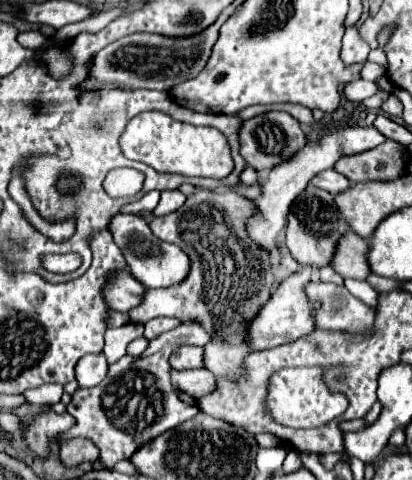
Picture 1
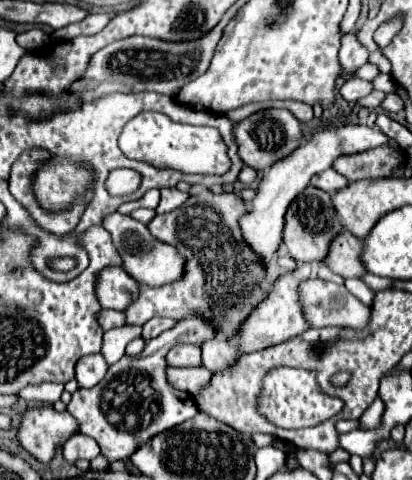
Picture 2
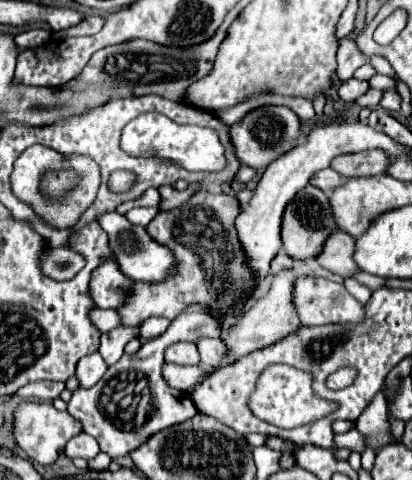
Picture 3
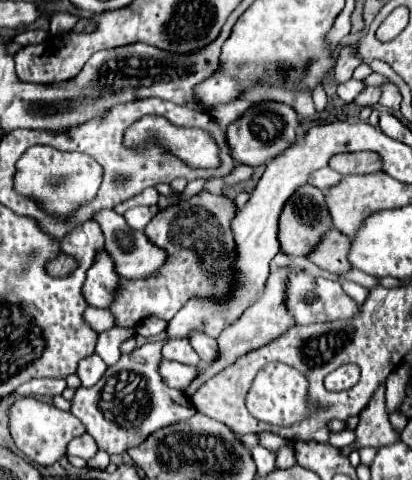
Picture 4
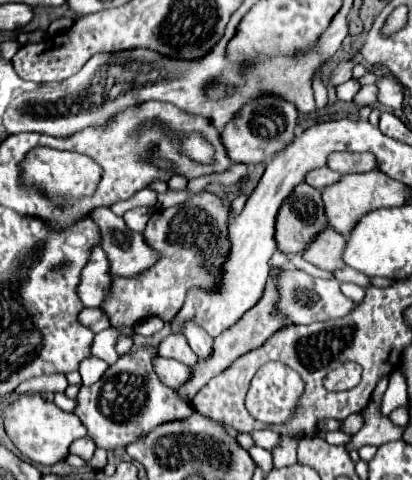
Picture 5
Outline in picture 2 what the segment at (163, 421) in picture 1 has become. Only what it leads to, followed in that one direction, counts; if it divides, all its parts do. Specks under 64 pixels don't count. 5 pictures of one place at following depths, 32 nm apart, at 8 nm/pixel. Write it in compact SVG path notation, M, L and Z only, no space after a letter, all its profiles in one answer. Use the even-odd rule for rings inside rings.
M186 316L182 320L178 320L170 330L162 332L158 338L152 338L146 342L144 350L136 356L122 356L116 364L112 364L104 376L104 380L100 380L100 384L96 384L94 388L78 388L74 394L72 394L72 400L68 404L68 412L80 422L80 434L86 434L86 436L92 436L98 444L100 444L100 450L102 454L110 460L110 462L116 462L116 460L122 460L126 456L130 456L138 446L146 444L152 436L172 428L172 426L178 426L182 424L182 398L178 396L178 392L168 384L166 376L164 376L164 368L168 366L164 356L168 352L168 348L172 348L172 344L180 344L180 342L186 342L186 344L196 344L200 340L210 340L216 336L216 328L210 324L210 320L206 320L204 316Z

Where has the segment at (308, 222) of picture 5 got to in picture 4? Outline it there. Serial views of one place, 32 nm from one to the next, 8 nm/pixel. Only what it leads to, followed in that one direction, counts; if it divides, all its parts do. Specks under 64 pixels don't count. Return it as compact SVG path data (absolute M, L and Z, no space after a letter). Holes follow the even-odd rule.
M304 184L292 194L292 198L288 198L280 214L280 224L278 224L280 250L286 252L288 256L306 256L308 248L312 248L312 244L316 244L320 234L324 234L328 228L332 228L332 220L328 220L324 192L320 192L310 184Z

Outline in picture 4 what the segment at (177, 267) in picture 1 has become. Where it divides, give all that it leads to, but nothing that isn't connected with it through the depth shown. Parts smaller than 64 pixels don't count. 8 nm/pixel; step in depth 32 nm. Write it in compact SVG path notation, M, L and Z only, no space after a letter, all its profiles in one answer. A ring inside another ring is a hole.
M96 212L94 220L100 224L104 236L108 236L106 252L114 260L114 270L120 276L124 276L124 278L144 278L144 276L156 274L160 264L164 264L164 260L166 260L164 250L150 244L148 238L144 236L144 232L132 230L120 214L116 214L116 212Z

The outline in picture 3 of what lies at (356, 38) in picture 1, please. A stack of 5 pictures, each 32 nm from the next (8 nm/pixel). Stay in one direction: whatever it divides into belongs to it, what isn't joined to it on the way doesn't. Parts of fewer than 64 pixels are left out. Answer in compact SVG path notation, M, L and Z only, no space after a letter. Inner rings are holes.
M342 40L338 52L340 52L340 62L338 62L338 68L336 68L336 76L338 76L340 82L350 80L354 70L368 62L368 58L358 50L354 40Z

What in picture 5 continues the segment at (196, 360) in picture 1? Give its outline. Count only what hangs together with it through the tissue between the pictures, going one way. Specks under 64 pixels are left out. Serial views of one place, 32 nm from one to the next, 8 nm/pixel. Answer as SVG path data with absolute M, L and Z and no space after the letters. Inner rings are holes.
M168 334L166 338L160 340L158 344L158 356L162 358L174 358L186 366L196 364L196 354L188 348L188 342L180 334Z

